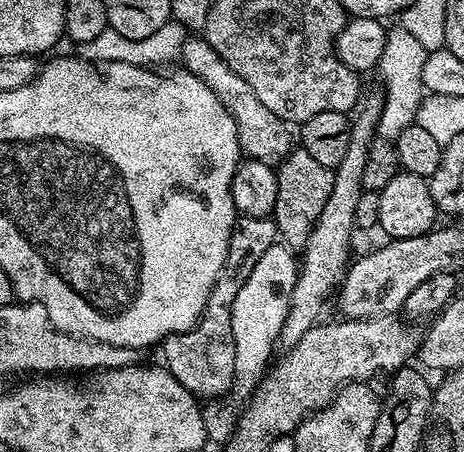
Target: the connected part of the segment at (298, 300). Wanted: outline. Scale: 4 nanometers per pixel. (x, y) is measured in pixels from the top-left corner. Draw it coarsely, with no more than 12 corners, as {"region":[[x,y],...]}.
{"region":[[383,98],[362,99],[302,247],[279,342],[301,340],[352,261],[354,206]]}

